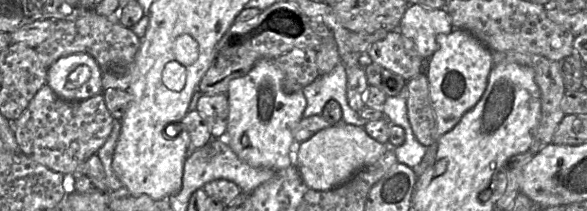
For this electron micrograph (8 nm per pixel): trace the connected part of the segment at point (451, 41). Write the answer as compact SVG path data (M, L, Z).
M454 28L448 34L439 34L436 40L438 49L428 59L426 69L430 99L436 118L435 142L427 147L420 164L413 167L417 178L432 164L436 156L439 138L452 130L463 115L480 100L495 64L495 53L466 30Z

